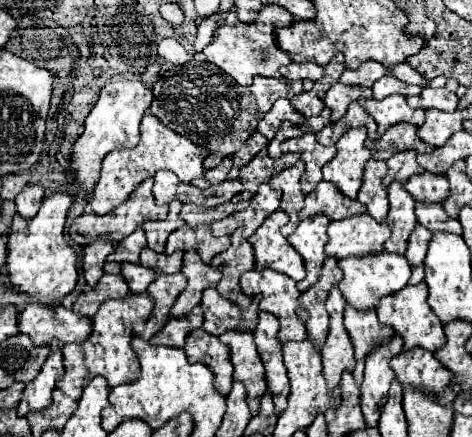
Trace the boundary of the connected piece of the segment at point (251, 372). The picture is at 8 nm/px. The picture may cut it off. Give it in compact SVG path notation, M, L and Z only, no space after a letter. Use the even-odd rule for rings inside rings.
M227 331L219 337L223 345L229 347L231 363L233 363L233 379L239 379L247 387L247 403L249 411L255 417L259 411L259 403L263 393L267 393L265 377L263 377L263 363L259 359L257 347L253 343L251 333L241 331Z

